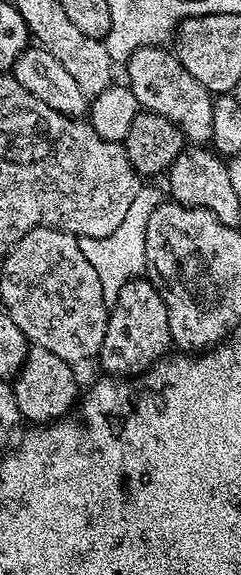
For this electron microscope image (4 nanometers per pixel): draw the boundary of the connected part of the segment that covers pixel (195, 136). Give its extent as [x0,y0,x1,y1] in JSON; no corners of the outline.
[125,46,213,146]

